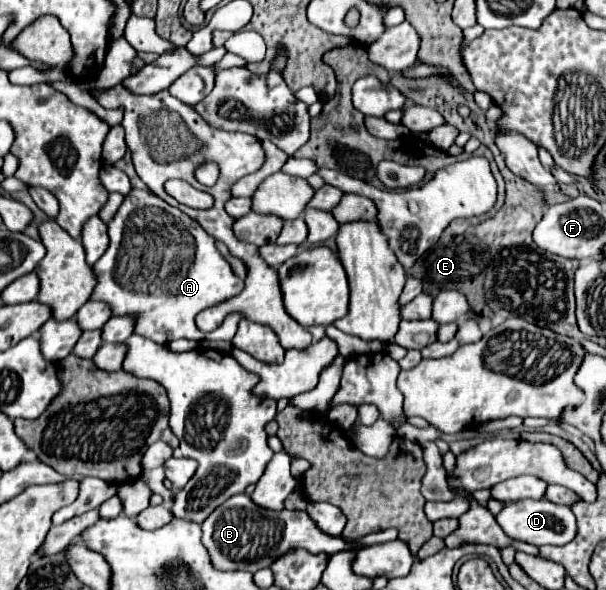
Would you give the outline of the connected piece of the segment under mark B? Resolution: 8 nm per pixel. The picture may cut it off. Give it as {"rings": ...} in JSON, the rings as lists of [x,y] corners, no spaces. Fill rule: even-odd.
{"rings":[[[244,493],[234,495],[232,499],[224,501],[202,523],[202,543],[208,549],[212,563],[224,571],[238,569],[238,571],[248,571],[248,573],[256,573],[258,569],[270,567],[270,563],[274,563],[274,559],[278,559],[286,551],[296,549],[296,547],[304,547],[310,553],[334,555],[334,553],[346,551],[346,549],[352,551],[356,547],[394,541],[396,535],[398,535],[396,529],[384,529],[384,531],[370,533],[356,541],[344,541],[342,537],[324,535],[324,531],[320,531],[316,527],[316,523],[312,523],[312,519],[306,511],[286,511],[286,509],[284,511],[268,511],[268,509],[254,505],[252,499]]]}

